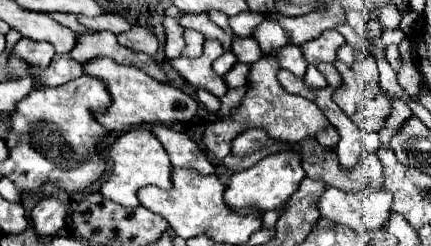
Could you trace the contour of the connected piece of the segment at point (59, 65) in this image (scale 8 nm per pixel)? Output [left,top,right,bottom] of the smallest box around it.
[31,54,83,86]

